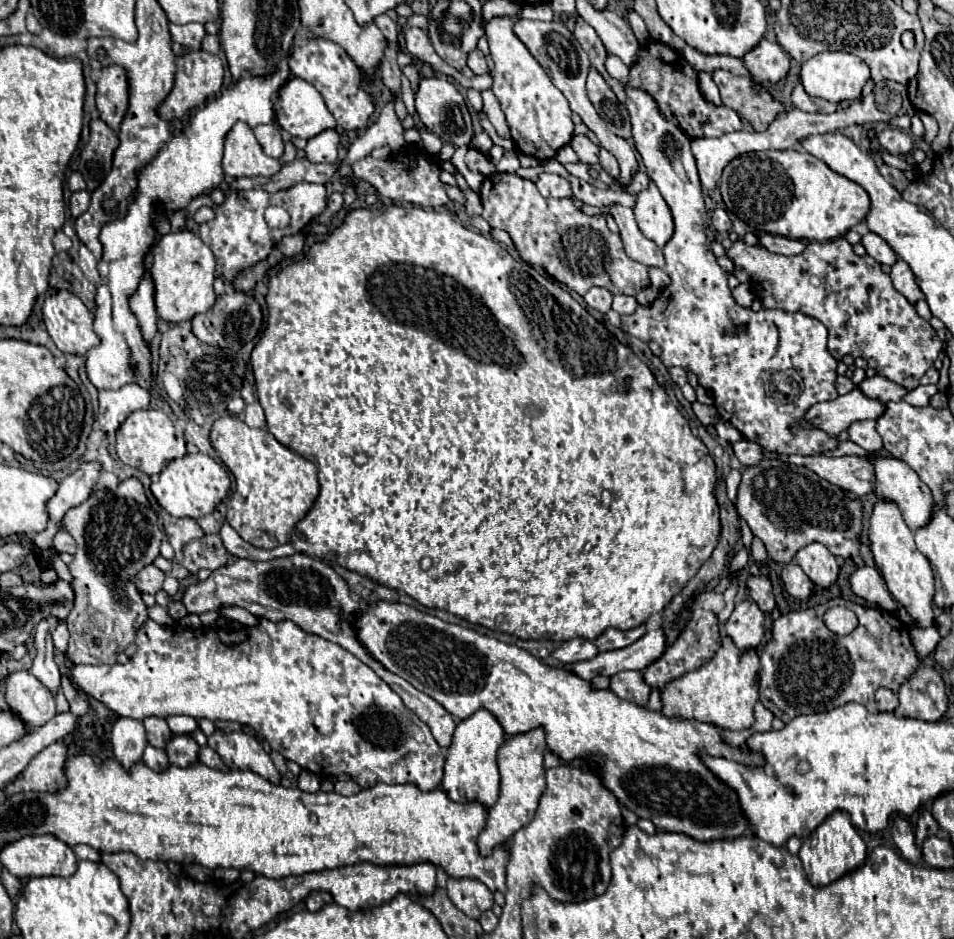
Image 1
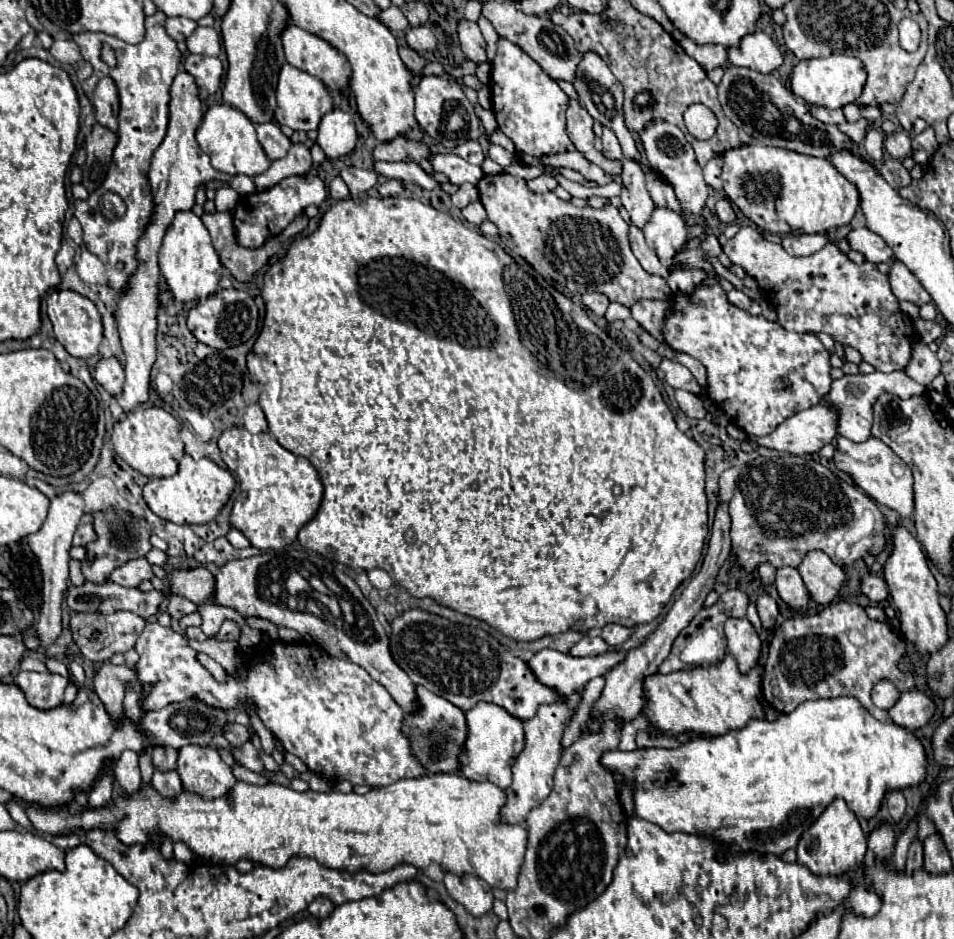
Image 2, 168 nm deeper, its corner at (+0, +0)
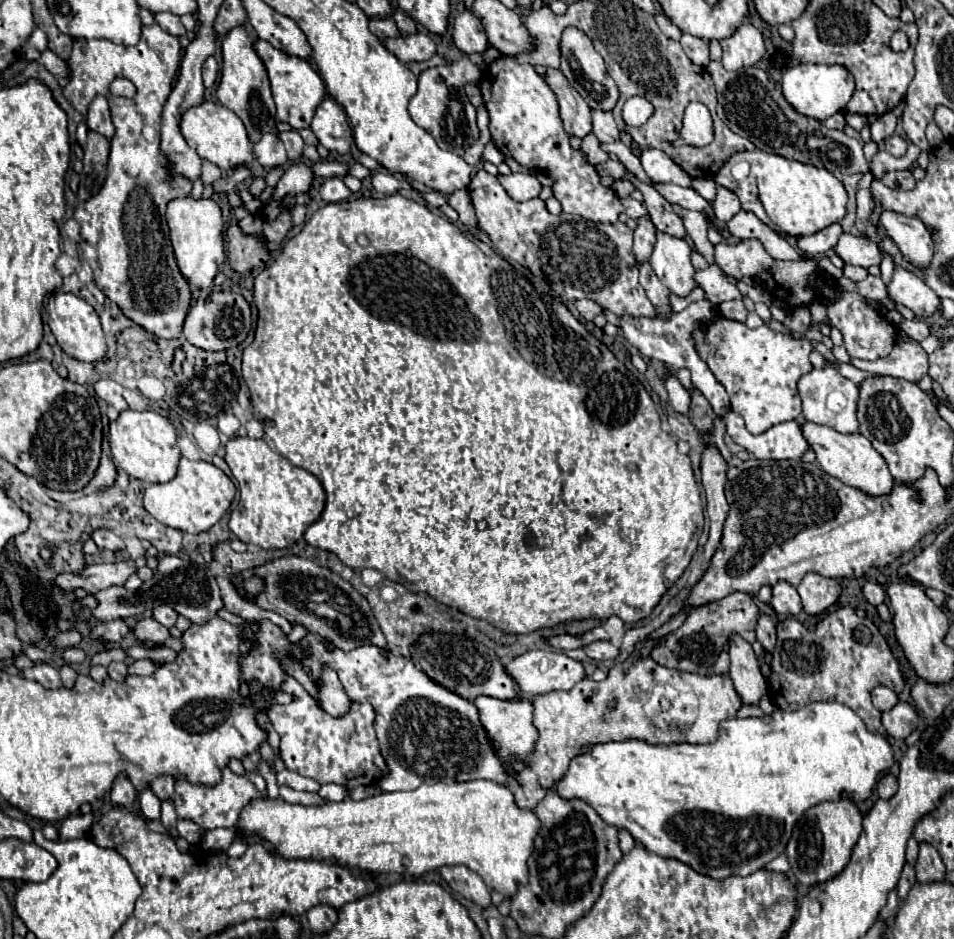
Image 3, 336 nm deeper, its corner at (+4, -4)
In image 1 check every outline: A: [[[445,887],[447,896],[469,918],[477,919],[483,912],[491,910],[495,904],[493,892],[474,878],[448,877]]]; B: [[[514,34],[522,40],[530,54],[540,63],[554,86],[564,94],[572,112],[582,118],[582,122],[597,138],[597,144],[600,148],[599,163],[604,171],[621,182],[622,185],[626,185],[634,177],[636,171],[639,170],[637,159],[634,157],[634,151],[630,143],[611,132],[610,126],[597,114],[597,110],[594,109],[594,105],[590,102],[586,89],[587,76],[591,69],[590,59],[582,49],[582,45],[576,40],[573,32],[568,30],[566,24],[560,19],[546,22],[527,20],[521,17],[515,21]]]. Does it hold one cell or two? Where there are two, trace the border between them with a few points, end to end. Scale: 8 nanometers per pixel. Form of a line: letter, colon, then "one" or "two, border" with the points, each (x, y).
A: one
B: two, border (600, 149), (602, 147), (605, 148), (617, 162), (619, 168), (618, 178)

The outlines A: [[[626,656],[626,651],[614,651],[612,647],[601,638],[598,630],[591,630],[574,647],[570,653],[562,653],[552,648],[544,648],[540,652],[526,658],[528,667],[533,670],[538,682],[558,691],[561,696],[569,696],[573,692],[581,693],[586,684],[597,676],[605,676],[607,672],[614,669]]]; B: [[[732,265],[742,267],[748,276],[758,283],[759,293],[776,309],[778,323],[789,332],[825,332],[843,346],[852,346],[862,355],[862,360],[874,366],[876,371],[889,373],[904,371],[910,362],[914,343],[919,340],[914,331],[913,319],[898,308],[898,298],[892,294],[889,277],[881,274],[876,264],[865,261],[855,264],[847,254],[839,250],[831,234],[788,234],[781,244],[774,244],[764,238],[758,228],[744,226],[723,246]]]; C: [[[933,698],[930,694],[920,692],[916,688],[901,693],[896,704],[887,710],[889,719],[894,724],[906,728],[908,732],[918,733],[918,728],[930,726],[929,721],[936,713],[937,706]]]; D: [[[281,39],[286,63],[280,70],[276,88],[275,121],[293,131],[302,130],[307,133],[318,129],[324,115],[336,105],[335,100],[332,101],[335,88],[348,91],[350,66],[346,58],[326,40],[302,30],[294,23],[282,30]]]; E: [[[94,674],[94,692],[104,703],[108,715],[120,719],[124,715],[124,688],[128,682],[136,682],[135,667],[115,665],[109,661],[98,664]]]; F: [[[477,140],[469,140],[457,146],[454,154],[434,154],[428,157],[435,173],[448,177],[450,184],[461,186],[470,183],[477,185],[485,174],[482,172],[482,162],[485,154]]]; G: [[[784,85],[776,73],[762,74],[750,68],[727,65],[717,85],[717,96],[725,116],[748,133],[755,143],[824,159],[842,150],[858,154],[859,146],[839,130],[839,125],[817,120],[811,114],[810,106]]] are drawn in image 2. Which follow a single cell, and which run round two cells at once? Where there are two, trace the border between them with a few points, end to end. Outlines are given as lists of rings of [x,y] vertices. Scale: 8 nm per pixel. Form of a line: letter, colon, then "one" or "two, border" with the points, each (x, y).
A: two, border (611, 648), (598, 655), (590, 656), (576, 656), (568, 653)
B: two, border (832, 240), (817, 251), (804, 256), (788, 253), (781, 244)
C: one
D: two, border (286, 63), (316, 75), (332, 93)
E: one
F: two, border (454, 154), (467, 160), (480, 166)
G: one

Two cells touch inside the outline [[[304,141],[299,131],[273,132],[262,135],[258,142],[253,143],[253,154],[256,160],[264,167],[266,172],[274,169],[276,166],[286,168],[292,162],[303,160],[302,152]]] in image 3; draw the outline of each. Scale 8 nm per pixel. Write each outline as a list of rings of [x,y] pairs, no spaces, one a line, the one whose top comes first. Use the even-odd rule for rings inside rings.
[[[299,131],[279,132],[279,138],[284,144],[287,157],[291,163],[303,160],[302,149],[304,149],[304,141]]]
[[[271,131],[262,135],[258,142],[253,143],[253,154],[266,172],[276,166],[286,168],[291,164],[278,132]]]

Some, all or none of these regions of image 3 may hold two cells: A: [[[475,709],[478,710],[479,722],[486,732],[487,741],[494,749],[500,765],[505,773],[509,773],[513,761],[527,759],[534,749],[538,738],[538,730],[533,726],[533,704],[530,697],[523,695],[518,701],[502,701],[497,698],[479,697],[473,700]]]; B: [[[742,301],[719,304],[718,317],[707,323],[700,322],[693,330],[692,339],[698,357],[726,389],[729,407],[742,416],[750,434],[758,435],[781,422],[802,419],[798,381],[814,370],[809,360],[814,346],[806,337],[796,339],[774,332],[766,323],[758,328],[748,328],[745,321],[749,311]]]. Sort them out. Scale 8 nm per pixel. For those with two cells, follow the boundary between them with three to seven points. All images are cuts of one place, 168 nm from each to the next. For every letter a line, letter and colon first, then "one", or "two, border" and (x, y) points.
A: one
B: two, border (719, 314), (732, 319), (744, 322)

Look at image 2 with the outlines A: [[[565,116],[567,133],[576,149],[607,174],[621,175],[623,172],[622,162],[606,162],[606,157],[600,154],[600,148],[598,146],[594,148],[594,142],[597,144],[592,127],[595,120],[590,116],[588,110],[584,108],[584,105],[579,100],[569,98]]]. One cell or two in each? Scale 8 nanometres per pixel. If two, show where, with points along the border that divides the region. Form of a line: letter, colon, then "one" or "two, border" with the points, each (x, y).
A: one

